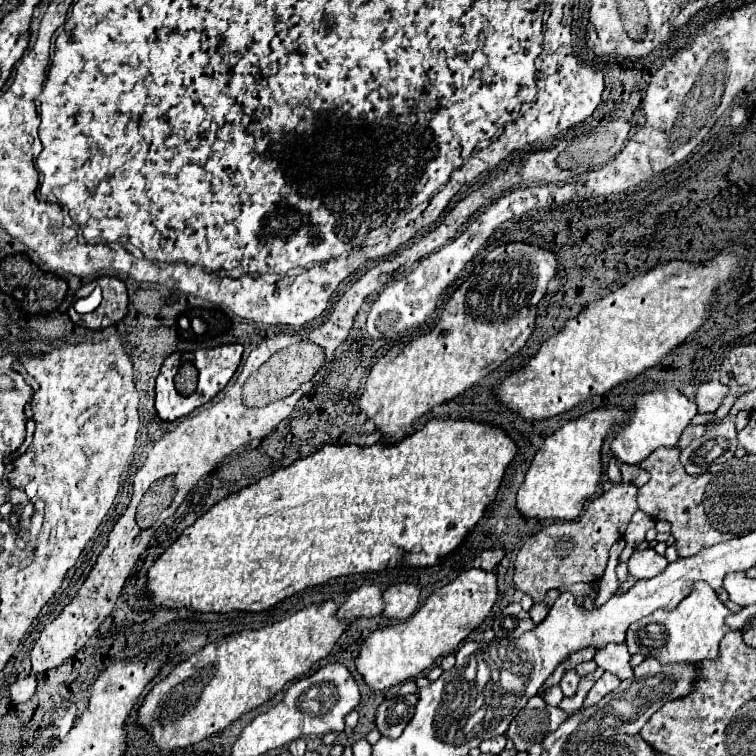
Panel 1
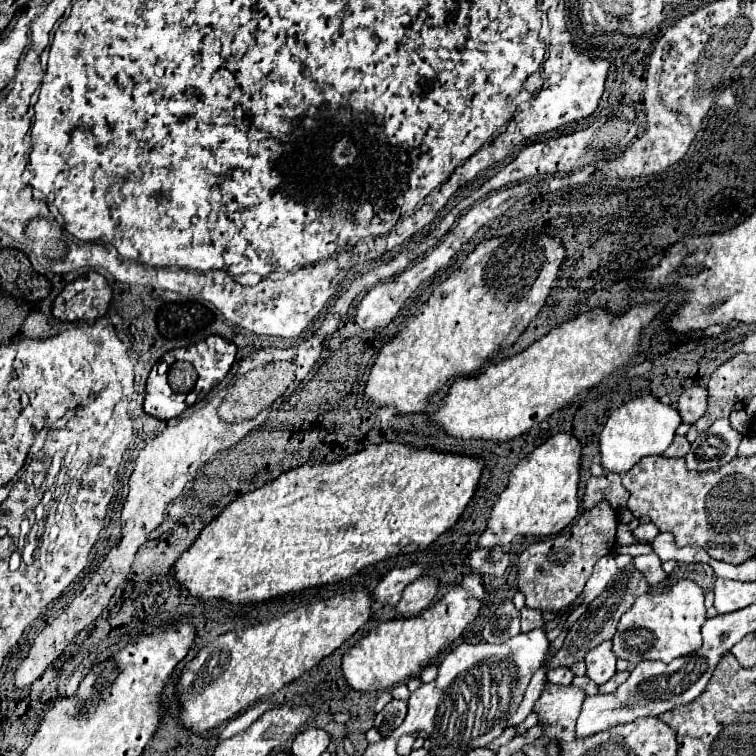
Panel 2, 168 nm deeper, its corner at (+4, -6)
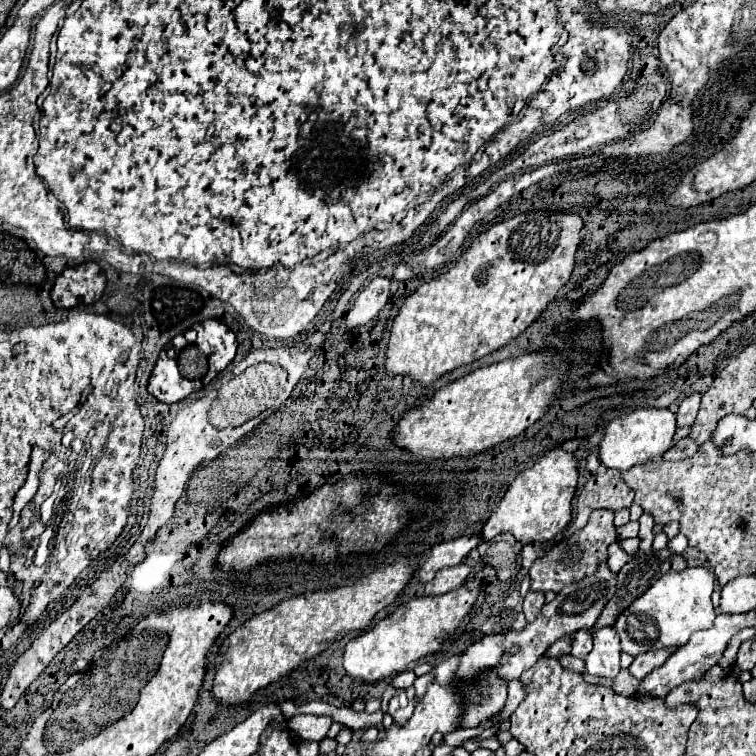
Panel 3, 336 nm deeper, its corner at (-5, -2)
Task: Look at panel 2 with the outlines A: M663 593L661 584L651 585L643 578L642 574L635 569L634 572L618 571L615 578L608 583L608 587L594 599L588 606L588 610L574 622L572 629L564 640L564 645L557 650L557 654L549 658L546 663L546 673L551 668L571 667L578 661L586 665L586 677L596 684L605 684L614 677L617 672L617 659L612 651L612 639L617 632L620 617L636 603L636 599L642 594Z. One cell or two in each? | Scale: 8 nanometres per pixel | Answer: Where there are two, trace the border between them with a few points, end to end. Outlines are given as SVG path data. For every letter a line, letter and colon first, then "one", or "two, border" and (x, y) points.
A: two, border (610, 641), (605, 640), (591, 646), (586, 651), (582, 658), (583, 660)

